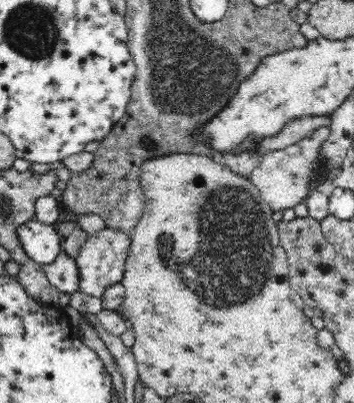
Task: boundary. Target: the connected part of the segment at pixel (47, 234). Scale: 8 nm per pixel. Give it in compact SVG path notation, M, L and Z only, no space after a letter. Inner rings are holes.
M36 217L18 227L18 237L26 255L40 265L50 265L58 255L64 253L62 237L54 225L46 225Z

